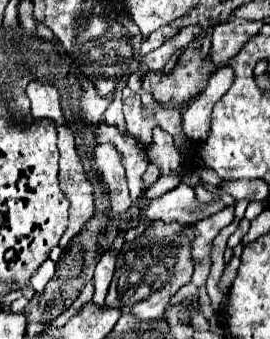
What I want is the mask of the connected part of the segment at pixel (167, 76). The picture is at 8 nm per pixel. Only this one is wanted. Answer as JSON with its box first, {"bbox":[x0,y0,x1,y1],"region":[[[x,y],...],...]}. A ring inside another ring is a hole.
{"bbox":[143,49,213,109],"region":[[[185,49],[179,65],[171,73],[149,73],[143,81],[143,87],[153,91],[157,101],[181,109],[181,103],[205,89],[211,75],[213,63],[209,57],[201,59],[199,49]]]}

